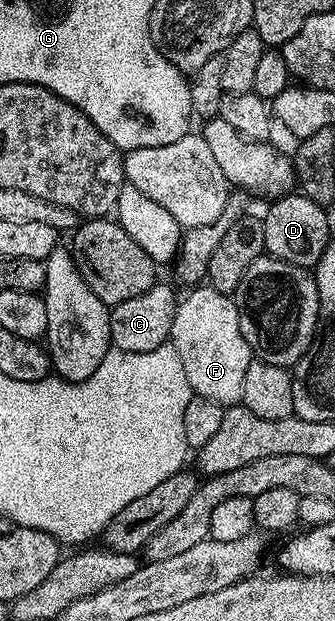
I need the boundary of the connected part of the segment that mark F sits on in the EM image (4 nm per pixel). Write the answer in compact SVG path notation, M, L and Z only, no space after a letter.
M193 286L186 292L189 293L180 297L169 331L172 351L183 362L183 370L187 370L187 382L192 386L194 396L211 398L223 406L236 405L243 394L243 378L247 375L247 366L255 358L247 338L243 338L243 330L239 330L236 299L208 286Z

